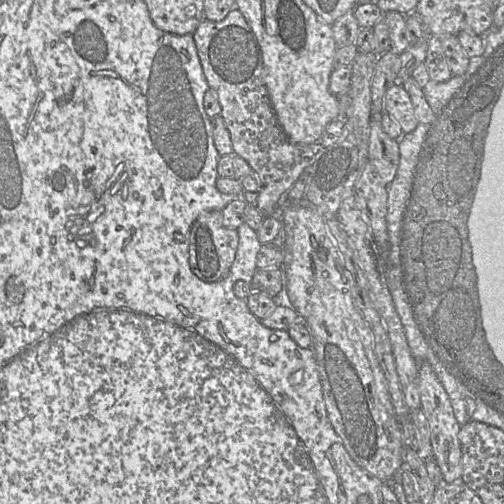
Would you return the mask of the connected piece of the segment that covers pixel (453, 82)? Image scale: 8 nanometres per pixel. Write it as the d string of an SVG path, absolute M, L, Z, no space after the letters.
M482 55L471 57L464 74L452 75L449 80L444 82L437 82L430 79L422 88L426 101L436 116L440 114L453 94L470 77L484 59L485 57L482 57Z

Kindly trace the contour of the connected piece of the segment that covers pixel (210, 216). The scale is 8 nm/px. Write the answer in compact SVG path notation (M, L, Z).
M205 211L194 221L190 231L189 266L191 271L205 282L216 282L229 271L236 255L239 237L237 229L225 228L222 212Z

